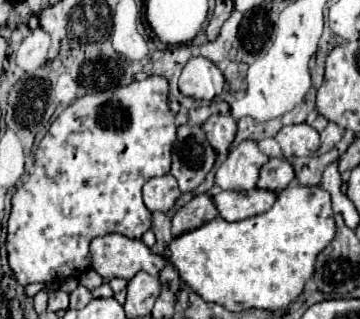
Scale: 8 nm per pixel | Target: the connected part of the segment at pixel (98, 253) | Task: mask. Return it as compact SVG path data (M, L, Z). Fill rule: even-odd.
M118 233L96 237L90 243L92 269L104 279L132 279L138 271L158 275L164 269L164 259L154 255L142 241L128 239Z

